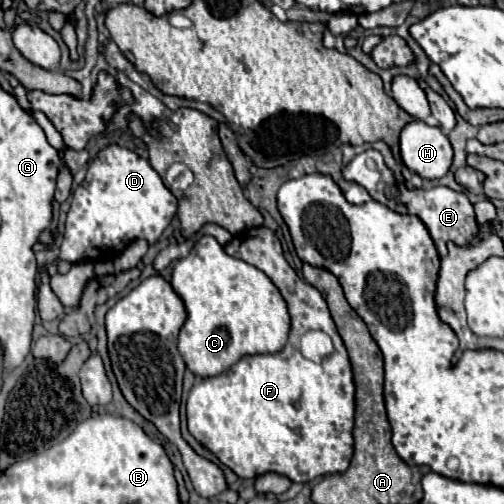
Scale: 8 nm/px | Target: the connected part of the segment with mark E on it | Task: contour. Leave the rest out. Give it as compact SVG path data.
M433 187L433 201L431 197L417 197L417 215L421 217L421 221L427 225L433 241L435 241L435 247L439 251L441 257L447 255L447 241L455 241L459 245L465 245L469 243L481 229L481 225L477 223L475 219L475 211L473 211L473 205L471 201L467 199L465 193L457 193L449 187Z

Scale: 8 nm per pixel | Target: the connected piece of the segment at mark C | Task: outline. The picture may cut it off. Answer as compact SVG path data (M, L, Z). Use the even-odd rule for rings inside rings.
M201 237L191 253L175 263L171 285L187 307L179 353L193 375L215 377L245 355L277 353L285 347L289 313L279 289L257 267L229 257L213 237Z

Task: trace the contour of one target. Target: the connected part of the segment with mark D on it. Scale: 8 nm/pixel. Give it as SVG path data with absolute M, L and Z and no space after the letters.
M109 145L91 163L85 183L81 187L77 187L77 191L73 195L73 203L71 203L71 211L67 215L65 235L63 235L63 243L61 243L61 253L59 253L59 259L56 259L52 267L48 269L48 273L50 276L57 273L57 269L55 269L57 260L69 261L69 263L111 261L135 239L145 239L147 243L153 245L153 243L157 243L157 239L161 237L165 227L171 223L175 213L177 213L177 199L163 185L161 177L149 165L149 161L143 157L137 157L129 149L123 149L119 145Z

